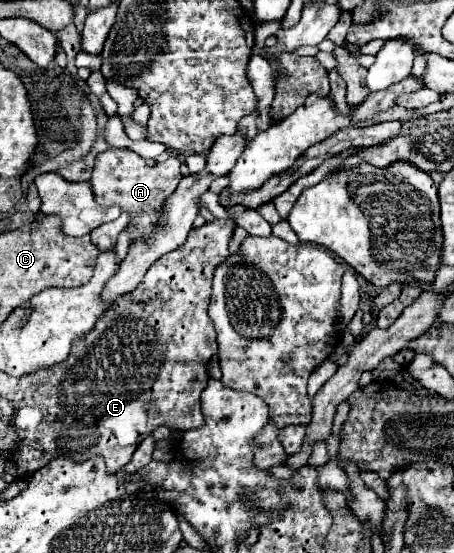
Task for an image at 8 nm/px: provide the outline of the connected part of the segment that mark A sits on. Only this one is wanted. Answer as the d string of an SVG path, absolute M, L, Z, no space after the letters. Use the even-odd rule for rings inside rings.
M108 149L108 151L98 153L90 183L92 183L98 203L102 203L102 207L120 205L122 211L128 211L132 215L130 223L134 223L134 217L140 215L136 221L136 231L132 233L132 241L136 241L142 235L148 235L152 225L158 223L158 213L160 213L166 197L180 183L180 179L182 179L180 161L176 156L169 157L166 164L165 162L157 163L150 167L146 163L146 159L140 157L138 153L134 153L132 149Z

